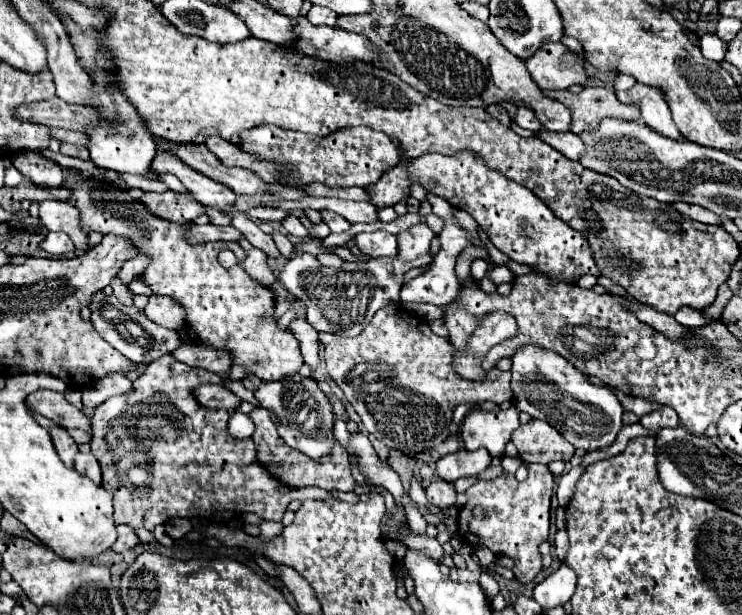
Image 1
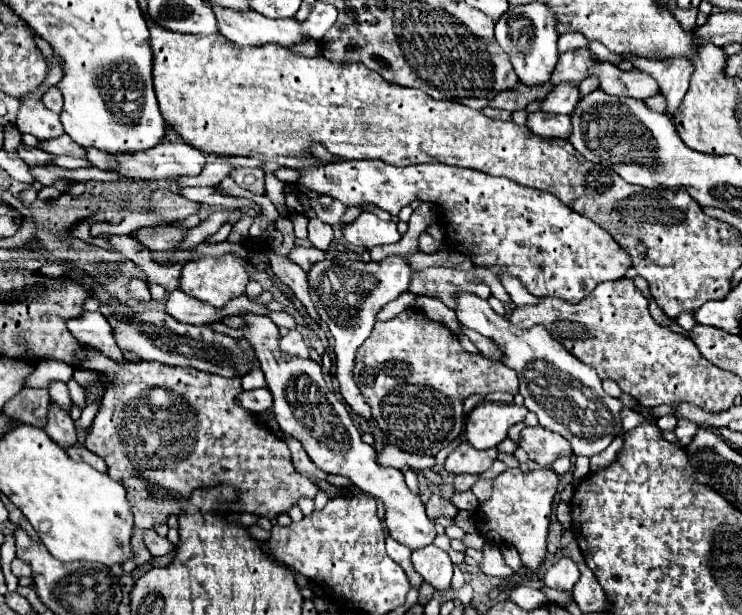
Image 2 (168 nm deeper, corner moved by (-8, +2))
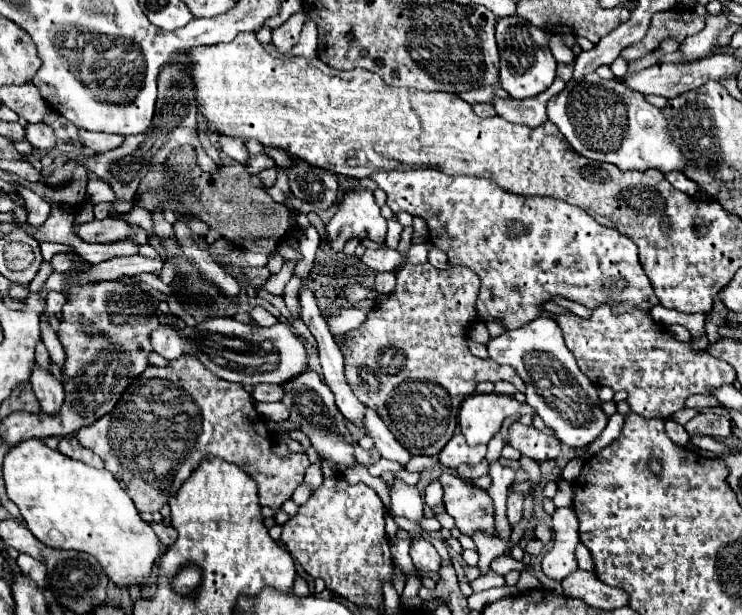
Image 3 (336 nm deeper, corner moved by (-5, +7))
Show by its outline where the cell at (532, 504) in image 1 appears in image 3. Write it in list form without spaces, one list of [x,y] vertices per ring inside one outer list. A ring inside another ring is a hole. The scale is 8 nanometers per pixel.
[[[509,492],[509,498],[507,498],[507,520],[515,526],[519,524],[519,520],[523,518],[523,500],[527,496],[535,496],[533,492],[531,494],[519,494],[519,492]]]

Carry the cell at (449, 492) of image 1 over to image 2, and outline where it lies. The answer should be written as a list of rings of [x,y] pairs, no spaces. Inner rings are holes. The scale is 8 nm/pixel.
[[[456,475],[452,485],[454,485],[454,491],[456,491],[456,493],[464,493],[464,491],[468,491],[476,481],[478,481],[478,475]]]

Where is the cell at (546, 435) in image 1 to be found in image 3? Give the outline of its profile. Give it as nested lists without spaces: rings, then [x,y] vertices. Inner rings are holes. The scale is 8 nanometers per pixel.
[[[513,422],[509,426],[507,444],[533,460],[555,460],[561,452],[559,440],[555,436],[549,436],[535,426],[523,426],[521,422]]]

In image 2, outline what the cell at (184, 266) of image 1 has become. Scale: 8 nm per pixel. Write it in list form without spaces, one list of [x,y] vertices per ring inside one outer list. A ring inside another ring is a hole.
[[[226,253],[222,257],[212,257],[212,255],[202,255],[198,259],[182,263],[180,271],[180,291],[184,291],[190,297],[196,297],[204,303],[210,303],[216,309],[222,309],[230,299],[244,295],[244,289],[250,281],[250,261],[246,257],[238,257],[234,253]]]

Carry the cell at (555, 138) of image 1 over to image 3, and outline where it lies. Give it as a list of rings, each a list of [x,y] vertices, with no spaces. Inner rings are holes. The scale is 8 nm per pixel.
[[[555,78],[553,86],[537,96],[537,98],[527,98],[527,100],[513,100],[513,98],[493,98],[493,108],[499,116],[503,116],[505,120],[509,122],[517,122],[517,124],[525,124],[525,126],[539,126],[543,122],[547,122],[547,112],[545,112],[545,106],[547,106],[547,100],[561,92],[565,88],[565,80],[563,78]]]

